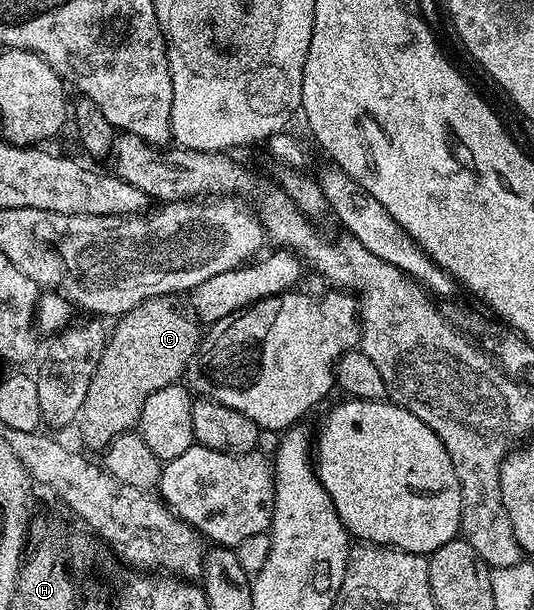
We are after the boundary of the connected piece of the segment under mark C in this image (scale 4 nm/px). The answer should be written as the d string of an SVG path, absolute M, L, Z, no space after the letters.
M152 296L125 312L109 333L100 366L96 366L96 374L92 374L92 386L88 386L82 415L76 424L92 447L105 449L120 434L131 431L144 410L144 402L148 402L156 390L179 383L187 375L204 332L199 321L189 311L181 312L174 302L168 296Z

